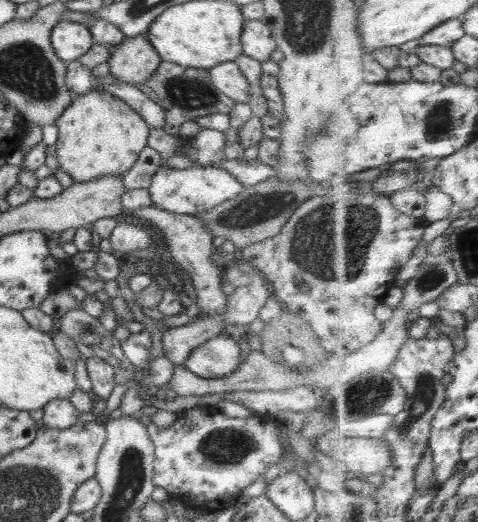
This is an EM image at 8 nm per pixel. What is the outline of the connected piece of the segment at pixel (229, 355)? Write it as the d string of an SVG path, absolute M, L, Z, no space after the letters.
M217 335L194 348L184 366L206 379L225 378L242 363L239 345L235 339Z

